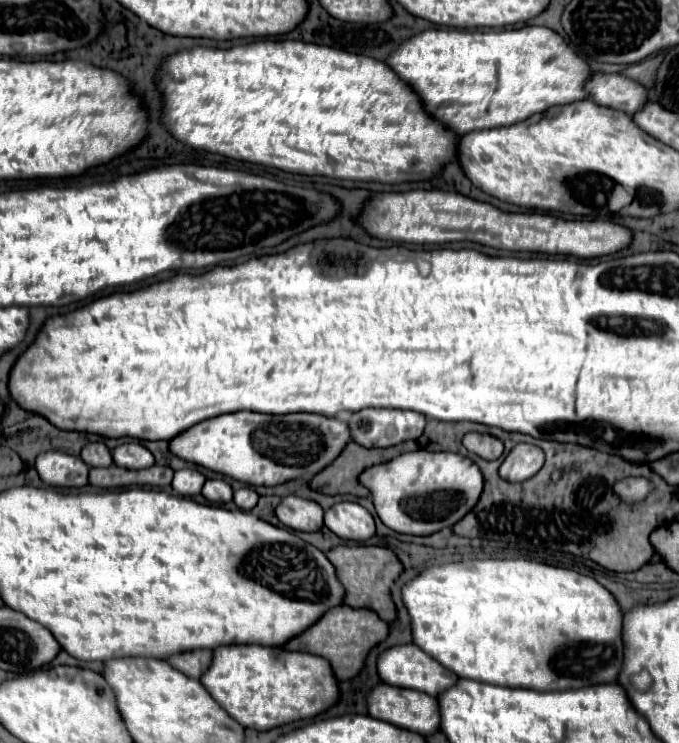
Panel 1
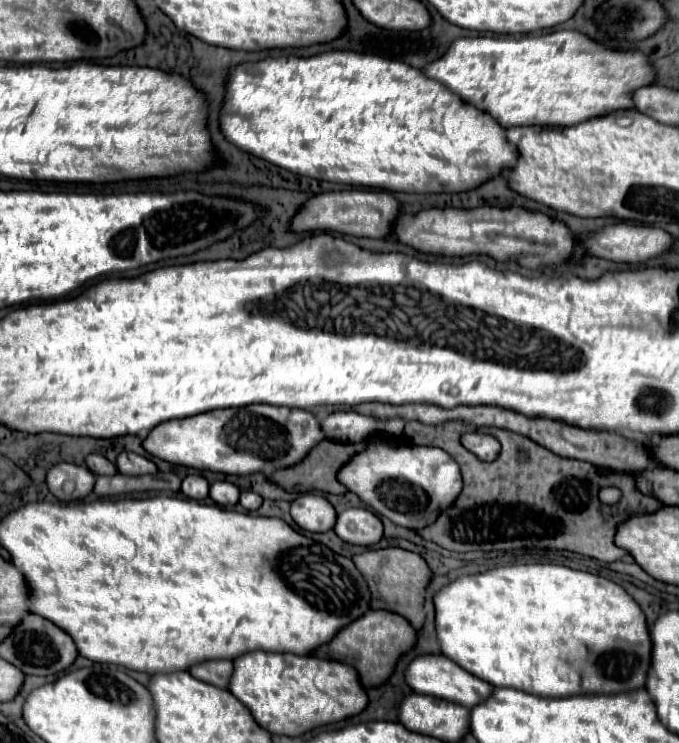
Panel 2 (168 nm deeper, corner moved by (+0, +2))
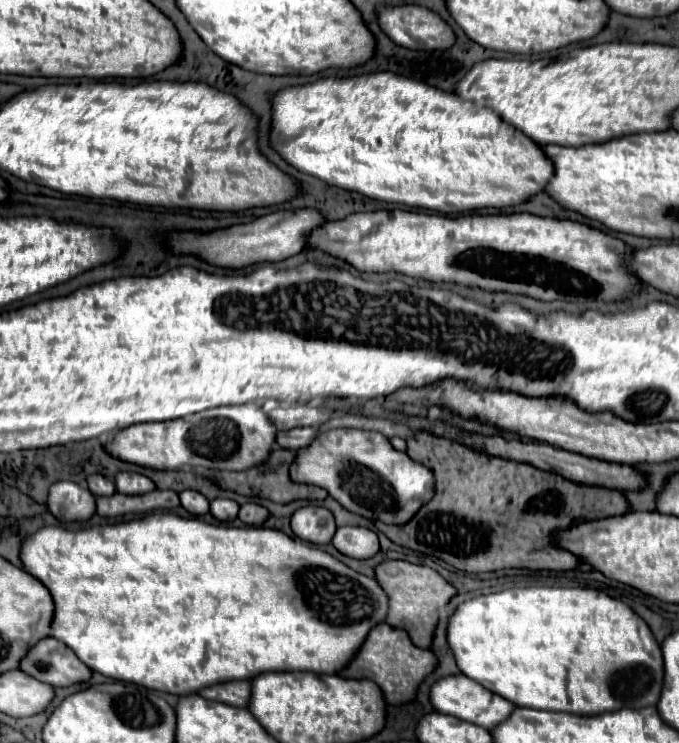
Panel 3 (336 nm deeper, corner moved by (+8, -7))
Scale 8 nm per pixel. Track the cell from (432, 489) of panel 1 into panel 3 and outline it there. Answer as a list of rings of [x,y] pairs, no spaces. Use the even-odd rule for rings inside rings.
[[[337,428],[317,434],[309,446],[297,450],[289,476],[293,482],[325,488],[349,512],[397,526],[409,522],[419,506],[433,496],[433,476],[425,466],[413,462],[405,452],[395,450],[383,434],[357,428]]]

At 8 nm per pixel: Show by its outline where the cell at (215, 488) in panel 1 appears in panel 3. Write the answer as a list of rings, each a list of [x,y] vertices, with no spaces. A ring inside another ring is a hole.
[[[217,498],[217,500],[211,502],[211,514],[219,522],[233,522],[237,518],[237,512],[239,512],[239,504],[235,500]]]

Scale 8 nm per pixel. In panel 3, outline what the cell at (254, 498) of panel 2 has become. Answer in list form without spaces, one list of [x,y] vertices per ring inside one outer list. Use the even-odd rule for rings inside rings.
[[[243,504],[239,510],[239,520],[249,526],[261,526],[269,518],[269,510],[259,504]]]

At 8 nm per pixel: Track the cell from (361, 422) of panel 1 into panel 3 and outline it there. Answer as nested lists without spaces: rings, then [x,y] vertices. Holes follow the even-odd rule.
[[[293,428],[287,432],[277,432],[275,444],[285,450],[299,450],[307,446],[315,436],[317,436],[317,430],[313,428]]]

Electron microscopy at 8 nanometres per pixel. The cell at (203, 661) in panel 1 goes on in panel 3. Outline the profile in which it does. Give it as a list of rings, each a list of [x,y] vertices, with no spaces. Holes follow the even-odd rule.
[[[247,680],[223,682],[223,684],[203,688],[199,692],[199,696],[207,698],[207,700],[223,702],[223,704],[237,706],[237,708],[247,708],[249,706],[249,694],[251,694],[251,682],[247,682]]]

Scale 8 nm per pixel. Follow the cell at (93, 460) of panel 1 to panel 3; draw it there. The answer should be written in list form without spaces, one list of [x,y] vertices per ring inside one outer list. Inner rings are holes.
[[[93,474],[87,478],[87,486],[95,496],[113,496],[115,494],[115,484],[113,480],[101,476],[101,474]]]

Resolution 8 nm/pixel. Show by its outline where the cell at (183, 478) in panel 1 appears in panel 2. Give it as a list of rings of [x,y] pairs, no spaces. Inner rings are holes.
[[[187,475],[181,483],[181,493],[189,499],[203,501],[209,495],[209,483],[201,475]]]

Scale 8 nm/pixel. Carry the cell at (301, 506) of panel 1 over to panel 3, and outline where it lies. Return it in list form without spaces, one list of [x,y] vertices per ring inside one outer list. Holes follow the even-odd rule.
[[[319,506],[299,508],[291,518],[291,528],[299,538],[313,544],[329,544],[337,530],[333,514]]]

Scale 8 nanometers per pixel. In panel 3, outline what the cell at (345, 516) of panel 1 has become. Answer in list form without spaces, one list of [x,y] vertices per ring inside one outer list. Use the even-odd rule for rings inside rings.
[[[361,526],[337,528],[333,536],[333,546],[351,558],[371,558],[379,552],[379,538],[373,530]]]

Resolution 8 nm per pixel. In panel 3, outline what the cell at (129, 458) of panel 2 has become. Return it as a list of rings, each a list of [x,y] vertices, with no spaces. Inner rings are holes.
[[[119,472],[115,476],[115,486],[117,486],[117,492],[129,494],[129,496],[147,494],[147,492],[155,490],[155,484],[147,476],[133,474],[133,472]]]

